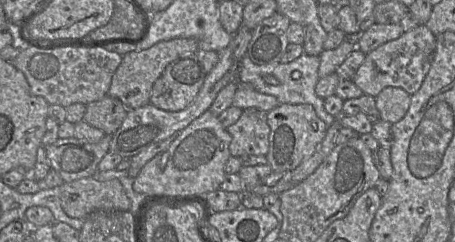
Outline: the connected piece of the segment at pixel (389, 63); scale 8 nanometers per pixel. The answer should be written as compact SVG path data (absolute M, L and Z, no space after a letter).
M419 24L414 29L404 32L399 38L389 41L366 54L364 62L352 81L365 95L374 98L386 87L398 87L409 95L413 95L420 89L431 67L435 48L434 34L426 25Z

